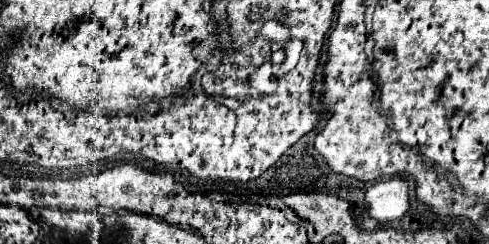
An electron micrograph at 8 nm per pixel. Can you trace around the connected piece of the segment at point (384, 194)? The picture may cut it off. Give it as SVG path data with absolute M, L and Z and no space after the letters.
M396 175L388 181L378 181L366 191L366 205L370 217L378 221L394 221L408 213L410 195L404 175Z

